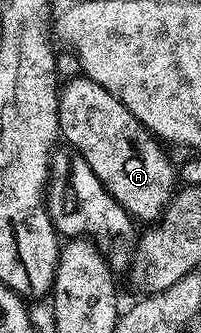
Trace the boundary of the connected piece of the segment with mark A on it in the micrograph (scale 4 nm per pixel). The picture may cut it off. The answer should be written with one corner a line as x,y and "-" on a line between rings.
78,77
70,80
59,92
59,133
60,136
87,162
87,167
94,178
105,185
105,189
119,202
131,218
136,221
142,219
158,220
172,206
173,196
176,194
177,167
171,164
166,155
164,144
148,131
109,89
97,85
92,79

